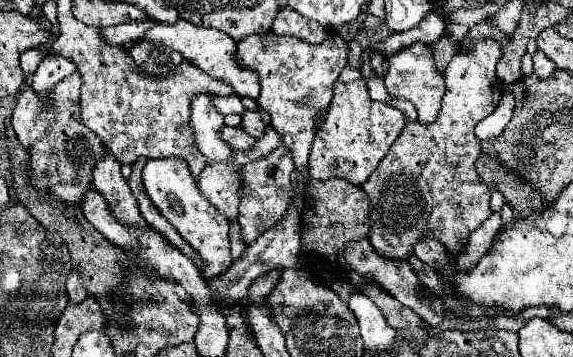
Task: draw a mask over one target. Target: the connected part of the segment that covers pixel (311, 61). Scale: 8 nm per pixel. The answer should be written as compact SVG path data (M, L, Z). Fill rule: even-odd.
M269 31L265 35L251 35L239 41L235 49L235 63L259 75L261 93L257 103L261 109L269 111L271 127L283 137L283 147L291 151L295 171L299 173L299 193L303 193L309 183L307 159L315 139L316 119L327 112L333 83L337 81L341 69L347 67L347 41L333 33L327 41L313 45L291 35L275 35Z

